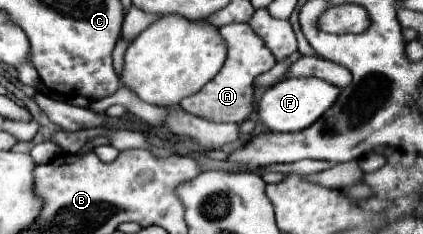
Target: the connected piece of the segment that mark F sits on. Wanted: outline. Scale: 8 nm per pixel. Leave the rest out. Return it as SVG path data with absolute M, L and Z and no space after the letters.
M316 77L284 79L264 93L264 97L258 103L258 115L266 125L266 129L270 131L282 131L282 133L300 131L312 125L316 119L320 119L324 111L328 111L334 105L334 101L338 99L338 93L340 89L324 79L316 79Z

